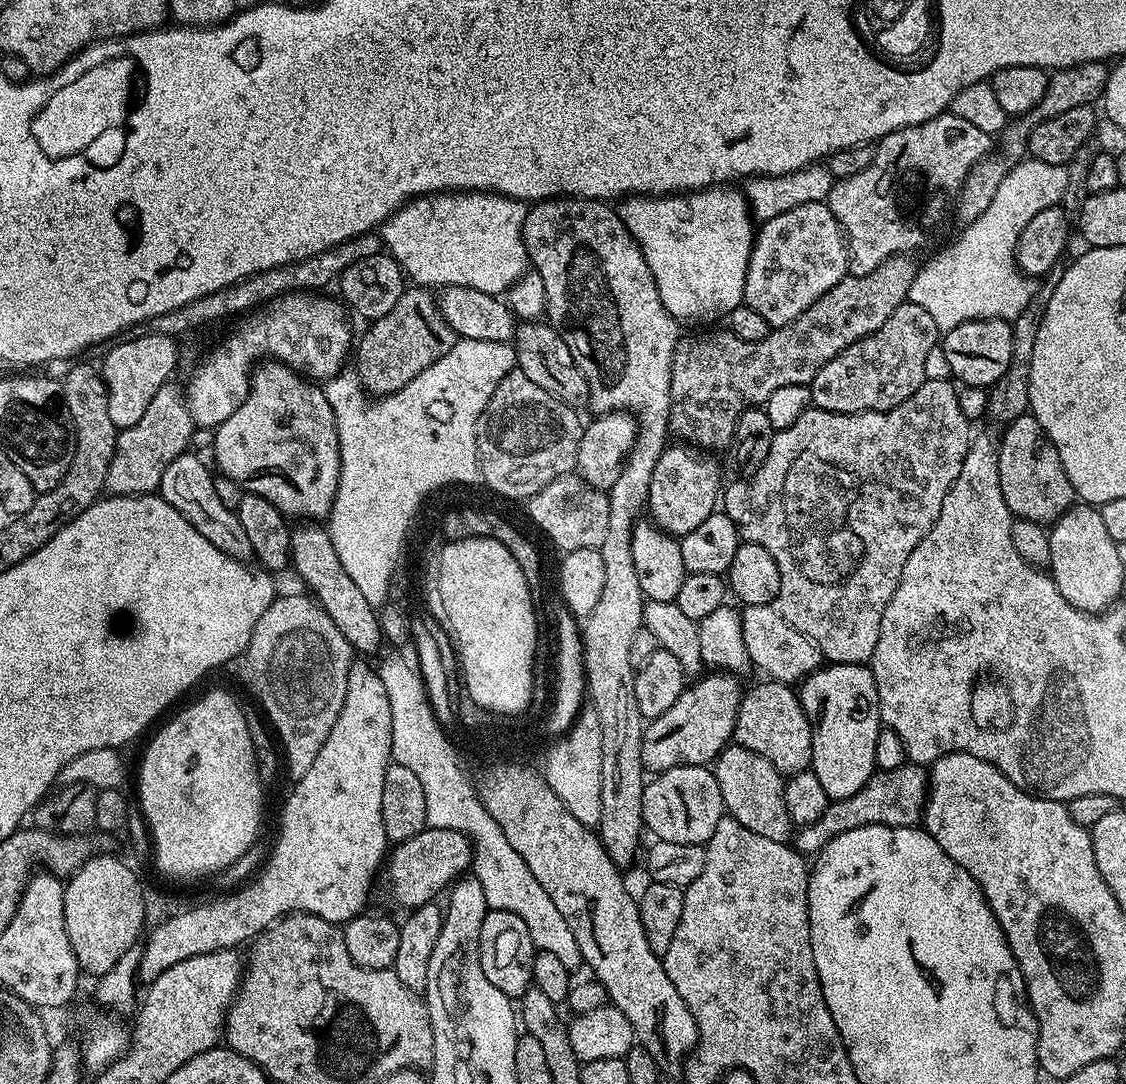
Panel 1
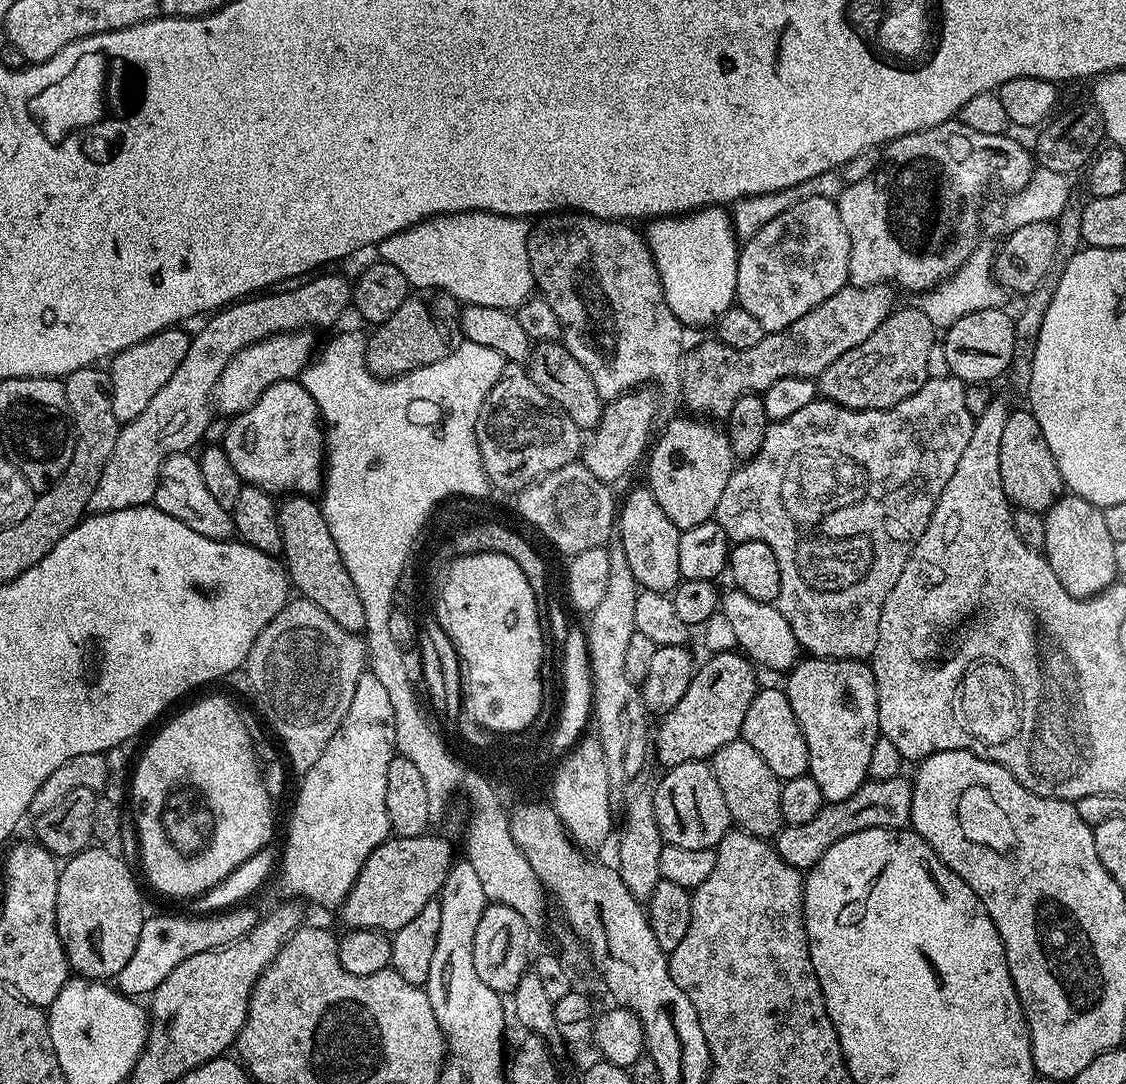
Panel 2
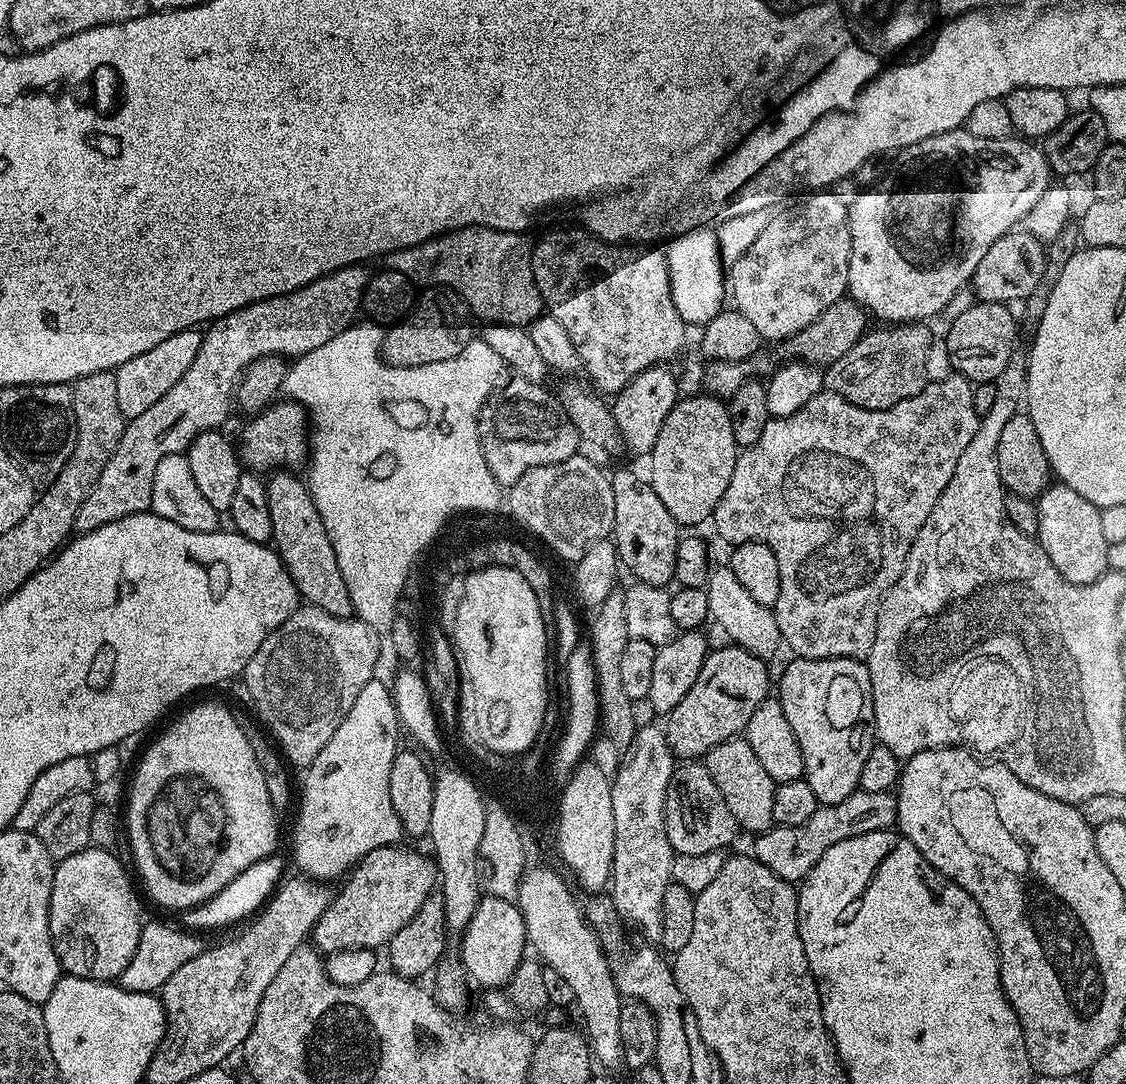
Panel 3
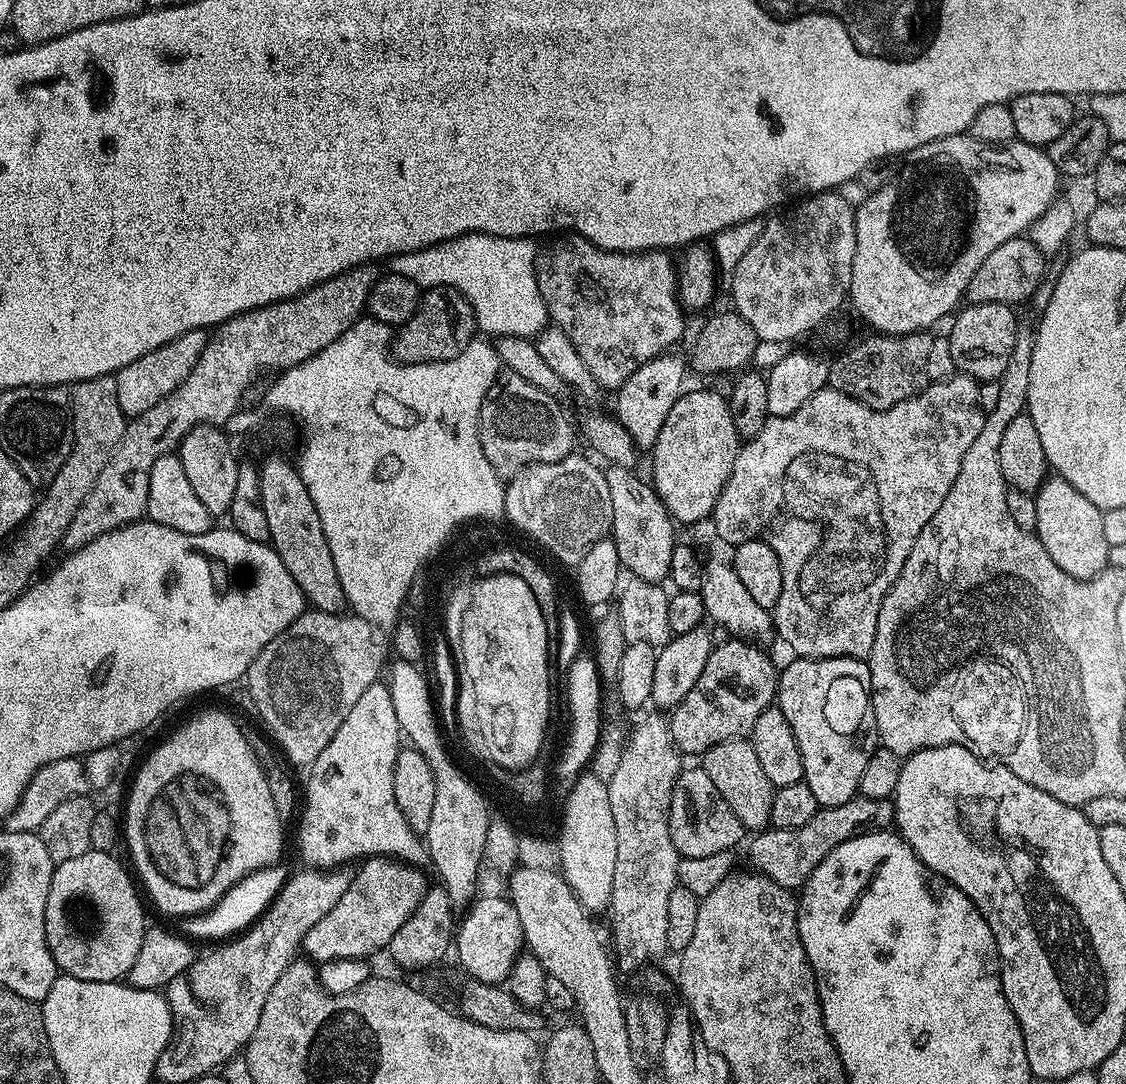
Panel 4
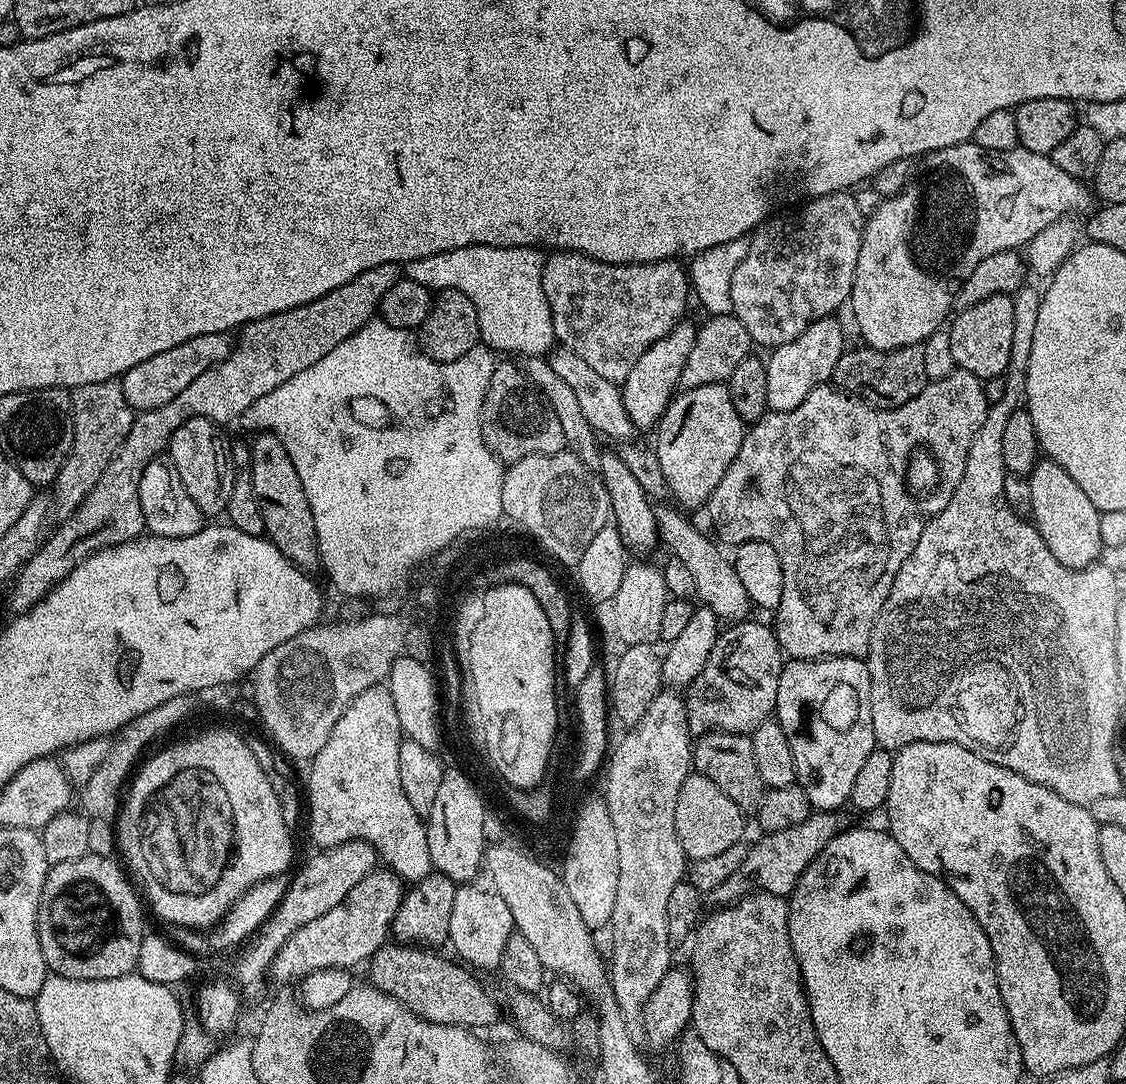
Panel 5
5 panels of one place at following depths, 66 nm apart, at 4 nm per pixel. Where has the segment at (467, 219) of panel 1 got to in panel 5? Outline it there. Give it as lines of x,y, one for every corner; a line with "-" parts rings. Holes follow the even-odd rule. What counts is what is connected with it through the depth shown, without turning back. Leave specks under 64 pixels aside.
489,244
462,246
403,265
407,279
433,290
458,290
478,310
481,341
500,352
517,352
520,358
544,356
557,343
550,306
542,288
545,257
535,248
499,248

